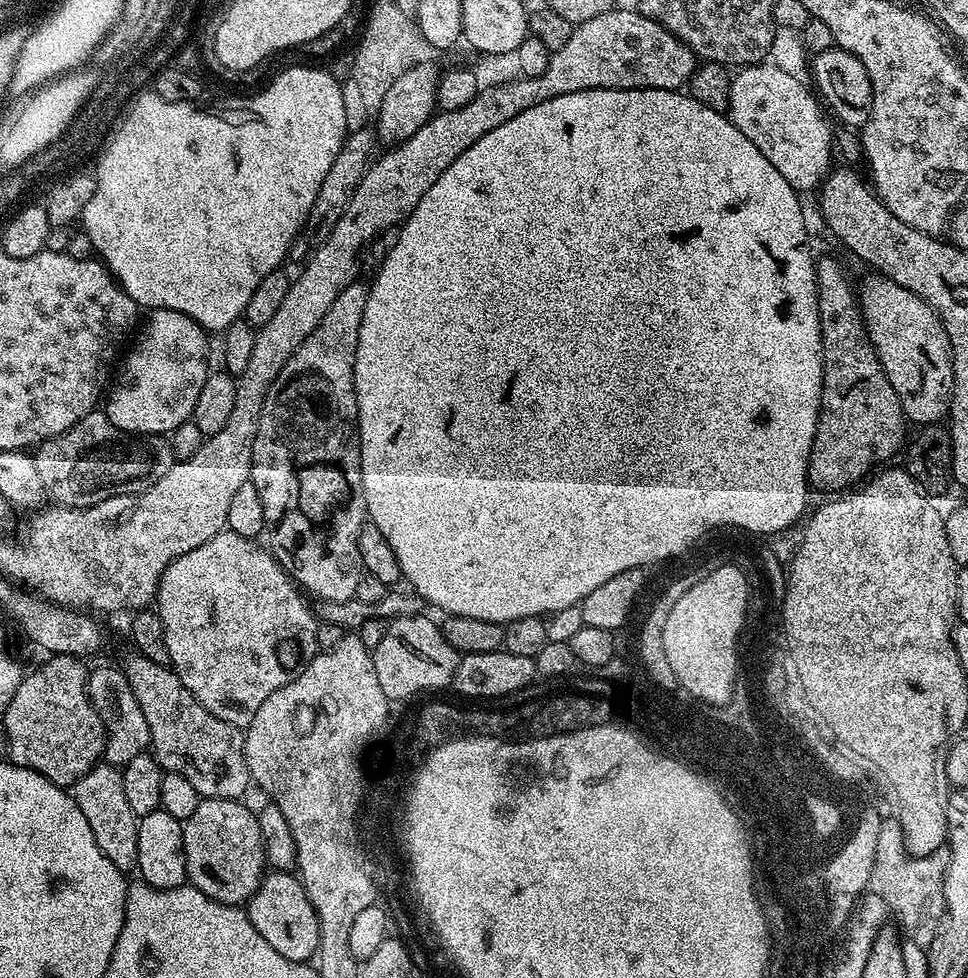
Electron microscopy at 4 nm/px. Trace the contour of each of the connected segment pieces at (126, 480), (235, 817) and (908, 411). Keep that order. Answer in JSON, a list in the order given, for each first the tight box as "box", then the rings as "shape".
[{"box":[34,410,177,508],"shape":[[[100,410],[86,414],[61,436],[44,441],[34,457],[47,495],[65,508],[89,508],[106,498],[144,492],[177,461],[167,435],[123,432]]]},{"box":[183,799,266,905],"shape":[[[201,799],[198,810],[190,814],[190,818],[183,821],[184,853],[186,854],[187,883],[193,888],[202,890],[206,898],[214,898],[223,904],[247,905],[255,892],[260,889],[260,881],[266,875],[266,861],[262,834],[258,830],[257,813],[252,812],[239,799],[211,800]]]},{"box":[858,274,952,426],"shape":[[[868,274],[858,288],[864,328],[878,354],[894,394],[898,394],[905,421],[936,426],[949,415],[952,399],[952,347],[944,324],[925,300],[879,274]]]}]

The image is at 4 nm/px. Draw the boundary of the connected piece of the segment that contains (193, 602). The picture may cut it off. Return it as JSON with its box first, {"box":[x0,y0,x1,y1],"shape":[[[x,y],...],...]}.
{"box":[154,530,318,730],"shape":[[[227,530],[214,534],[210,542],[194,546],[194,550],[174,558],[170,566],[166,566],[154,601],[162,630],[166,630],[168,664],[173,672],[206,710],[241,730],[247,729],[258,706],[262,706],[274,690],[289,682],[290,671],[280,661],[280,644],[296,640],[297,646],[307,654],[317,651],[318,617],[313,605],[271,551],[258,545],[256,540]]]}

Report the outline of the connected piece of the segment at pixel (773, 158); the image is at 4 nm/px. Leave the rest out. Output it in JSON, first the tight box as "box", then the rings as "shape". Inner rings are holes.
{"box":[726,62,834,189],"shape":[[[771,62],[750,64],[737,72],[731,77],[730,98],[726,109],[732,124],[738,126],[738,130],[742,130],[742,134],[746,134],[746,138],[750,138],[750,142],[762,150],[762,154],[766,154],[766,159],[774,165],[774,170],[778,170],[778,174],[782,174],[782,178],[786,178],[792,188],[815,189],[829,171],[833,163],[832,156],[834,157],[834,132],[831,127],[828,129],[829,117],[821,101],[813,95],[807,83],[786,74]]]}

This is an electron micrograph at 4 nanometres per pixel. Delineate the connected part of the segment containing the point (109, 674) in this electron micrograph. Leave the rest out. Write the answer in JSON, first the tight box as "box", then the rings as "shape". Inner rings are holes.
{"box":[88,667,152,766],"shape":[[[93,667],[88,673],[88,697],[104,723],[106,735],[103,759],[107,763],[123,766],[130,762],[130,758],[138,758],[138,754],[149,751],[152,743],[150,728],[146,724],[145,715],[142,714],[142,707],[131,692],[130,682],[119,667]]]}

